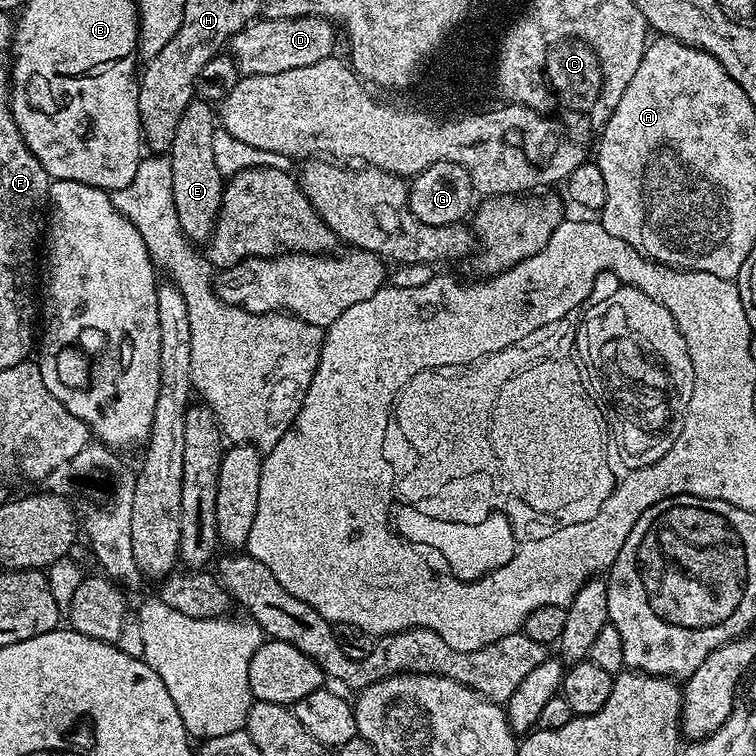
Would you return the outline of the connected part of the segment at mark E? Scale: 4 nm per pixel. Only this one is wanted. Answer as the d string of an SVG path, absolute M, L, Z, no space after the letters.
M193 98L186 110L182 110L182 118L178 118L178 126L174 130L170 153L174 178L174 210L178 210L178 222L184 235L193 242L207 241L212 235L224 197L226 180L214 160L214 136L217 129L217 109L204 99Z

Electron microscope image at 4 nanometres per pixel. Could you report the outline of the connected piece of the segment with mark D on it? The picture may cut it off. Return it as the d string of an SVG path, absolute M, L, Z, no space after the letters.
M295 16L281 20L257 18L232 36L230 55L240 76L282 74L282 70L314 66L314 62L322 62L322 58L333 55L336 36L332 28L333 21L322 16Z

